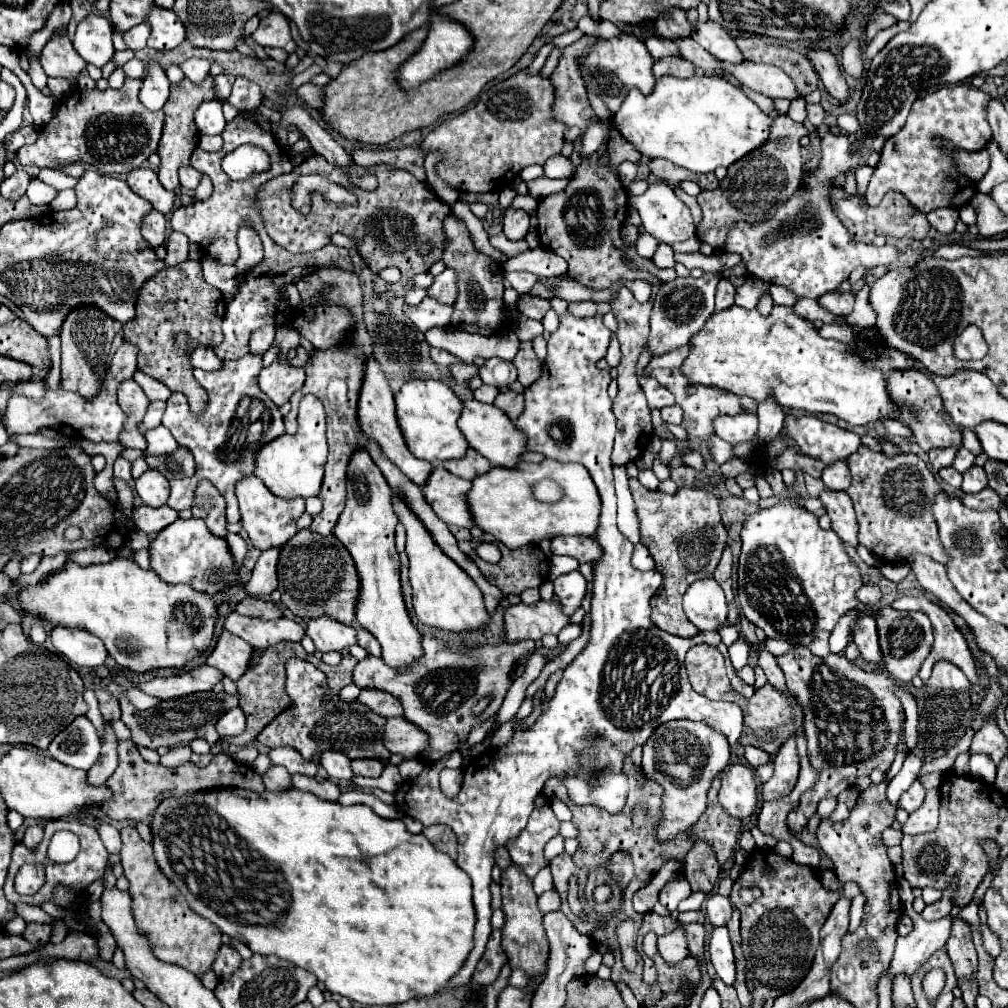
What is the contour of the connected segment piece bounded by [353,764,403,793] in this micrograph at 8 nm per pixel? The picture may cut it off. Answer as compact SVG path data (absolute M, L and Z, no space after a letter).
M387 765L379 778L355 776L353 784L365 788L379 788L385 792L395 793L403 784L398 766Z

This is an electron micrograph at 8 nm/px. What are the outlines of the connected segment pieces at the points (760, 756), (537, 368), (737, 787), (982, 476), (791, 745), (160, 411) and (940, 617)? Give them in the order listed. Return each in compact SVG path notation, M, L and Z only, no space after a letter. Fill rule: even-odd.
M747 746L747 748L745 748L745 758L747 758L749 766L757 768L757 766L761 766L761 764L765 764L765 762L769 760L769 754L765 754L763 750L757 750L757 748L753 748L753 746Z
M531 341L520 343L513 364L517 368L517 379L525 388L531 386L541 375L541 362L537 360Z
M735 764L721 774L721 806L735 818L749 818L757 808L757 784L749 766Z
M971 466L965 474L963 474L963 484L961 490L965 494L977 494L987 486L987 474L981 466Z
M789 736L787 742L775 754L775 772L771 780L763 784L761 796L765 800L773 800L789 794L797 782L797 774L799 774L799 754L795 746L795 736Z
M156 400L150 403L147 414L145 414L145 422L141 424L141 432L143 432L143 434L145 434L147 430L151 430L151 428L155 428L155 426L161 424L165 408L165 401Z
M909 596L909 598L895 600L895 602L893 602L893 608L895 608L895 610L925 610L925 614L929 614L929 620L933 622L933 630L935 630L935 646L933 646L931 654L927 656L927 660L923 662L923 666L921 666L921 670L919 670L919 676L921 676L923 682L929 680L931 668L933 668L933 664L937 664L939 660L947 660L947 662L955 664L957 668L961 668L963 674L969 678L971 684L977 684L977 682L979 682L977 664L975 664L975 658L973 658L973 654L971 654L971 650L969 650L969 646L967 646L965 636L959 632L959 628L957 628L955 622L951 620L951 616L949 616L939 604L935 604L933 598L929 598L929 596Z

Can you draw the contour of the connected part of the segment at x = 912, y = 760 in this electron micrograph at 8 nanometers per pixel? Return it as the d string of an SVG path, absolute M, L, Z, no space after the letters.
M913 754L907 756L903 768L899 770L899 774L897 774L897 776L889 782L889 786L887 786L887 796L889 796L889 800L891 800L893 806L897 804L897 798L899 798L899 796L901 796L901 794L915 782L917 772L919 772L921 766L923 766L921 758L913 756Z

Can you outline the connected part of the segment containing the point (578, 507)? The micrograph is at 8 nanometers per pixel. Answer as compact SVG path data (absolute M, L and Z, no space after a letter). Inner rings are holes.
M543 460L541 464L523 462L519 468L493 468L473 480L473 488L467 494L473 510L475 526L493 534L509 548L521 548L527 544L539 544L545 538L555 536L595 536L599 528L601 498L595 482L591 480L583 464L563 464L557 460ZM545 478L553 478L565 490L565 496L557 504L541 504L533 496L533 484Z

